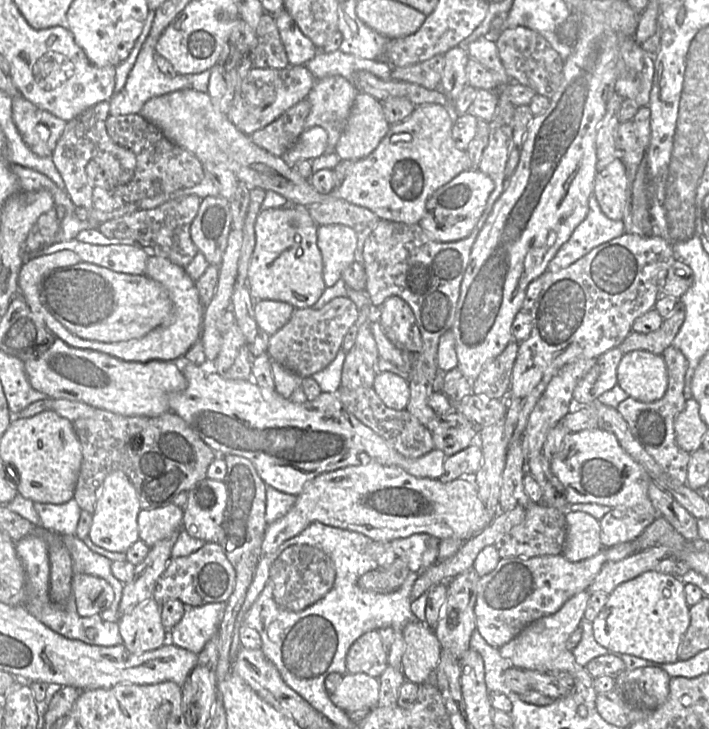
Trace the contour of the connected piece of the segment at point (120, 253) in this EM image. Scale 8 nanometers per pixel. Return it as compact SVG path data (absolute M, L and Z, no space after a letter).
M77 239L54 243L36 252L26 253L26 259L72 250L83 262L92 263L111 271L132 275L145 275L149 257L144 250L128 245L94 245Z

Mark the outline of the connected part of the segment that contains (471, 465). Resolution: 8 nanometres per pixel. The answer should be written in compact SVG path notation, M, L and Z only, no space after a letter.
M478 441L463 451L446 457L440 482L446 483L460 478L472 478L479 470L483 460Z

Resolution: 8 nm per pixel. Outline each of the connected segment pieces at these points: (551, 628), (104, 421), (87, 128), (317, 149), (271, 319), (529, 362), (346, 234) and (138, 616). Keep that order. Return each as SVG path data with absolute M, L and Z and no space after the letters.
M581 591L568 599L557 612L532 621L515 638L501 646L499 653L503 658L510 660L514 667L523 670L545 673L568 671L574 677L573 690L578 697L578 704L583 704L587 710L596 710L597 692L593 686L594 678L586 667L576 662L572 651L566 645L569 636L580 626L584 618L590 596L590 591Z
M97 408L90 417L74 421L73 427L82 449L82 464L73 499L81 510L90 514L95 510L104 479L113 471L119 470L127 475L136 490L141 509L154 509L172 503L180 492L188 492L197 482L205 479L208 467L217 454L172 411L146 417L123 416Z
M109 101L98 102L66 122L51 159L60 173L65 191L76 207L93 209L93 187L86 175L86 165L94 160L102 169L105 179L112 187L128 183L133 177L136 167L135 154L112 141L106 130L106 120L110 115Z
M314 126L303 131L294 146L283 155L283 160L289 165L294 166L302 160L314 160L327 153L327 132Z
M255 300L254 315L257 326L271 336L289 321L295 309L286 302Z
M625 233L622 236L612 239L596 248L591 250L587 255L583 256L567 268L561 269L557 272L546 271L542 276L543 288L540 295L536 299L536 302L532 309L529 311L531 314L531 333L529 337L520 342L518 356L516 358L511 386L508 396L504 399L507 401L507 412L505 417L504 434L505 441L509 445L515 442L517 439L522 439L523 432L526 428L527 421L530 413L532 412L534 406L540 399L541 395L545 391L547 385L552 380L554 376L558 374L560 369L567 363L577 359L577 358L592 358L597 359L606 351L619 347L625 338L632 332L632 325L634 321L646 313L647 311L654 309L655 303L660 297L660 290L664 282L665 276L671 264L676 259L676 255L672 250L671 246L666 242L666 240L661 236L640 236L637 234Z
M343 224L319 225L317 245L323 258L323 279L326 287L332 287L355 259L357 248L355 231Z
M153 598L121 615L118 624L123 645L132 654L156 650L168 642L168 630L161 621L160 605Z

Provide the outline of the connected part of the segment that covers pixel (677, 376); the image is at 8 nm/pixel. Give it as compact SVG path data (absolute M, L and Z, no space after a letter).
M672 345L667 347L661 355L668 374L668 386L665 395L653 402L641 402L629 396L616 409L626 421L634 438L659 466L672 479L687 484L690 454L679 448L676 443L675 420L684 410L687 401L684 398L684 380L688 362L683 353Z

